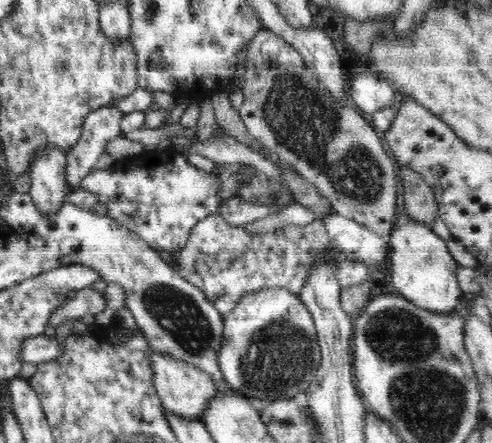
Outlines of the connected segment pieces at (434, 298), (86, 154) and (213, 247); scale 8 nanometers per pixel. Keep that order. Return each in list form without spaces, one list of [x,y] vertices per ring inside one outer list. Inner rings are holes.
[[[402,215],[394,220],[389,234],[389,257],[392,268],[392,284],[408,301],[431,311],[454,310],[463,296],[457,281],[459,264],[448,251],[446,239],[437,235],[428,223]]]
[[[104,106],[90,112],[82,125],[81,137],[68,151],[66,174],[68,186],[76,190],[83,179],[94,170],[94,164],[104,154],[106,145],[120,137],[122,114],[112,106]]]
[[[220,215],[208,216],[192,228],[187,246],[176,250],[174,257],[178,262],[169,263],[182,278],[200,288],[224,316],[231,312],[240,298],[260,289],[283,288],[298,295],[316,257],[332,257],[341,290],[369,278],[366,266],[335,250],[326,227],[318,219],[307,225],[288,223],[264,234],[248,234],[244,227],[226,222]]]

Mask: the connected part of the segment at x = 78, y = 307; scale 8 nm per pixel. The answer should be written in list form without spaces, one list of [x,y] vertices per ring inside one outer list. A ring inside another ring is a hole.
[[[93,287],[82,288],[76,296],[61,303],[49,316],[48,327],[57,329],[59,326],[73,322],[74,318],[82,318],[87,314],[95,315],[103,311],[107,300],[103,293]]]

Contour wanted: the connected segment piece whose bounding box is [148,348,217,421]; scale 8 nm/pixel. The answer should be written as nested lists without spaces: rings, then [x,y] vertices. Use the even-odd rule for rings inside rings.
[[[151,348],[148,350],[148,357],[152,360],[152,370],[155,370],[155,389],[165,410],[187,420],[201,421],[204,410],[208,409],[208,404],[216,396],[217,385],[211,376],[185,362],[168,357],[167,354],[153,352]]]

